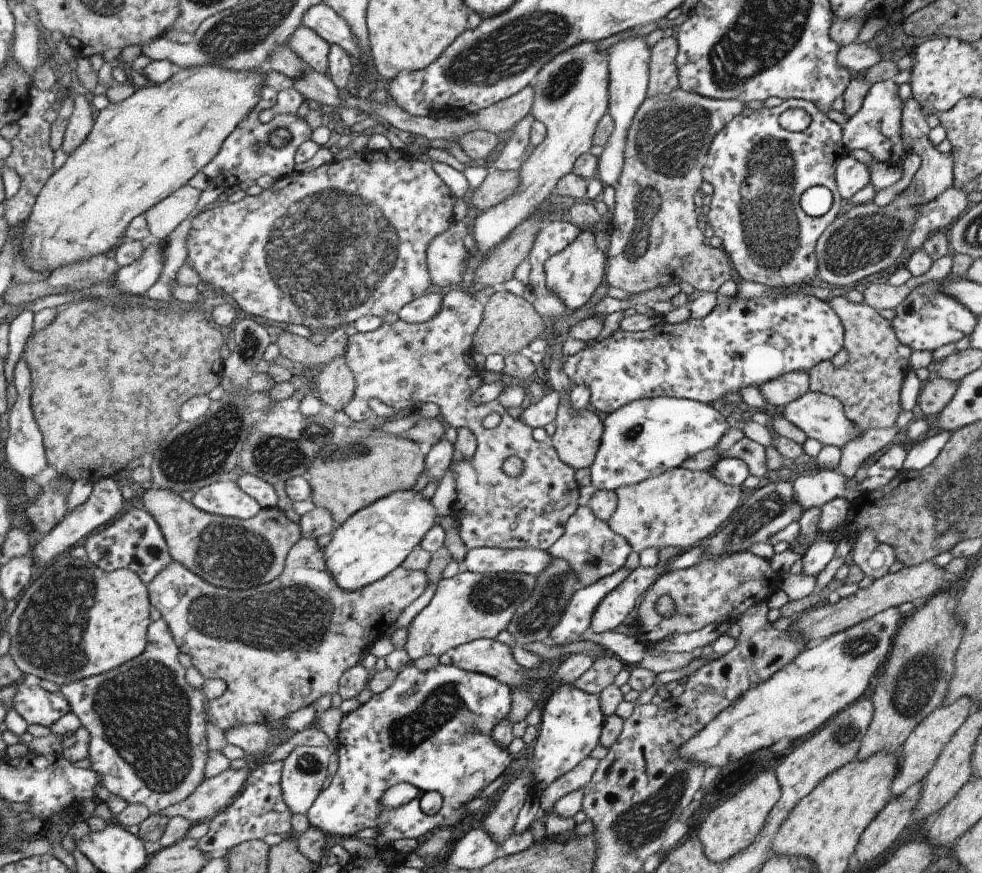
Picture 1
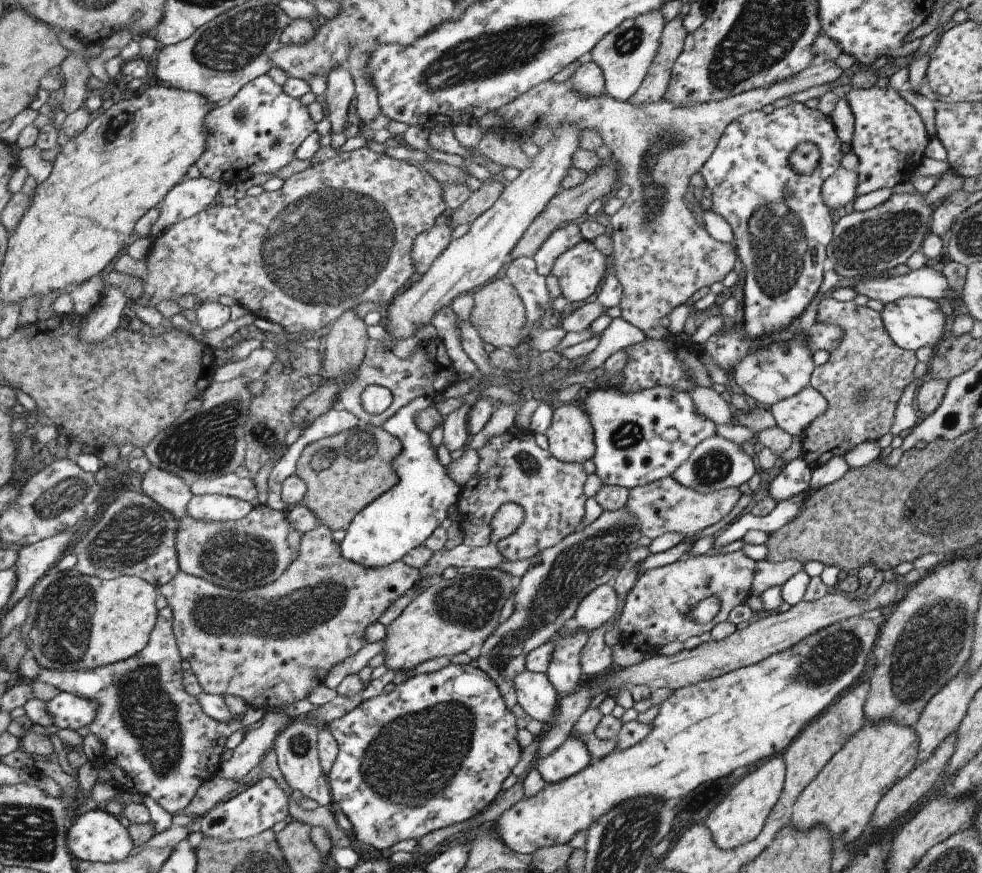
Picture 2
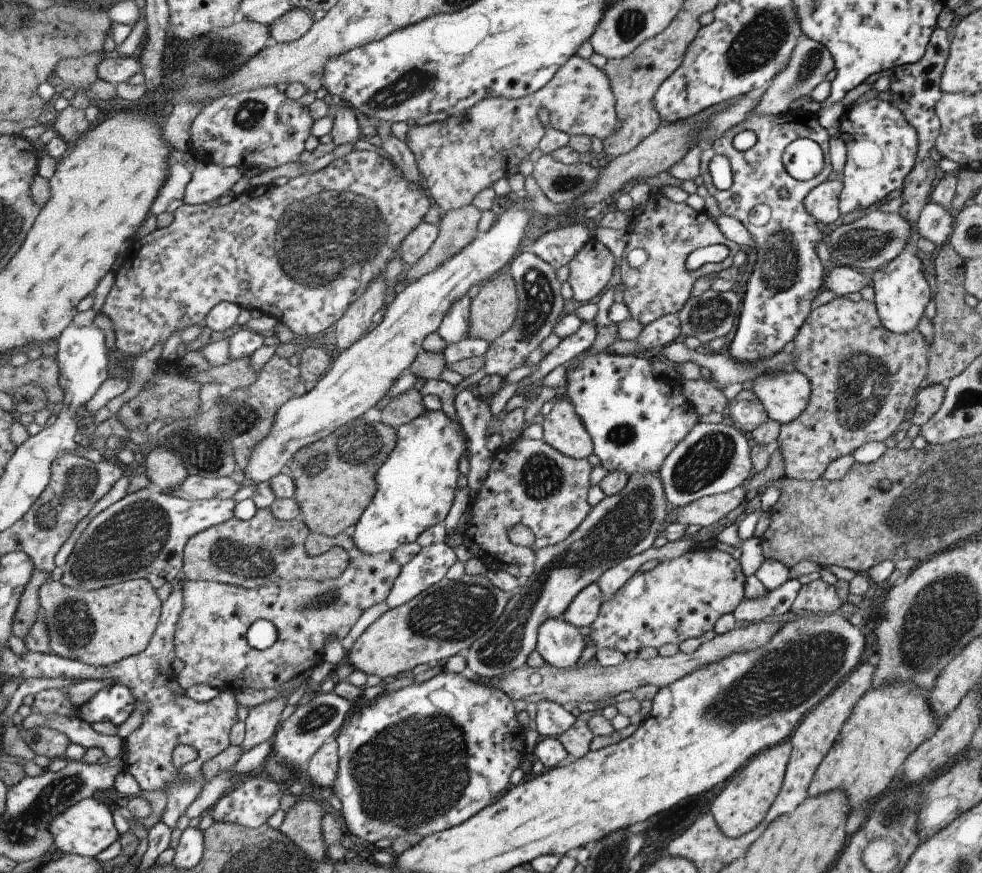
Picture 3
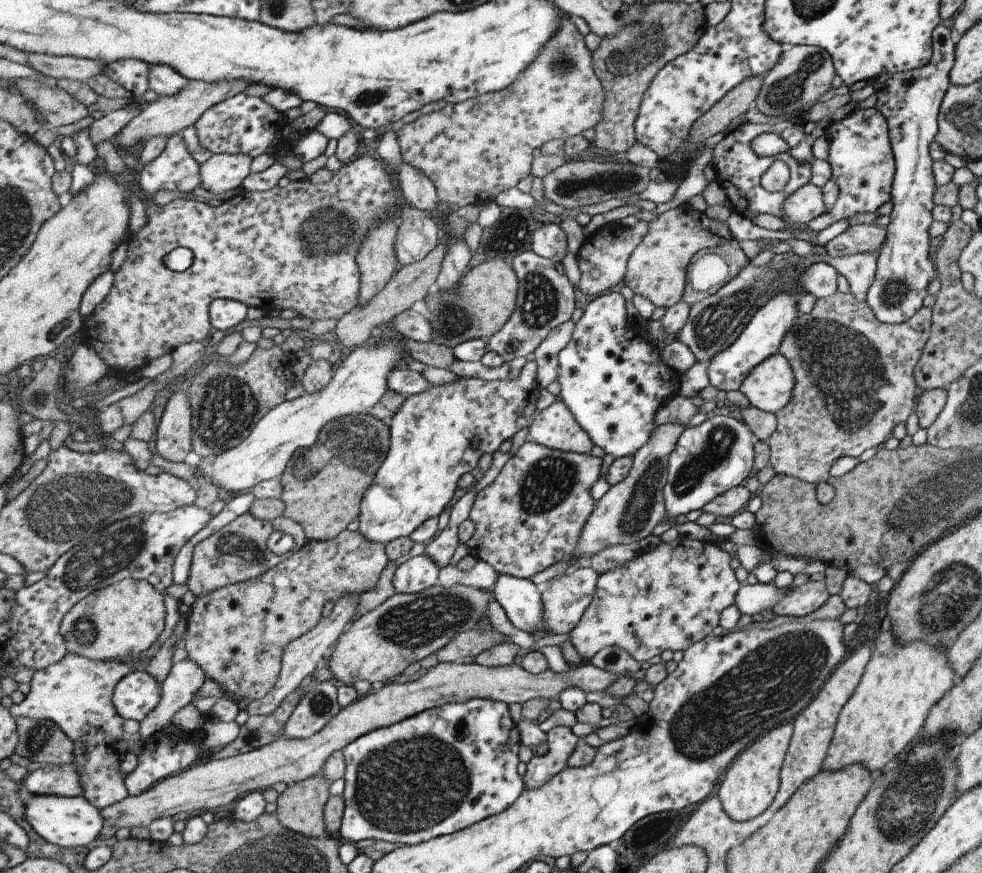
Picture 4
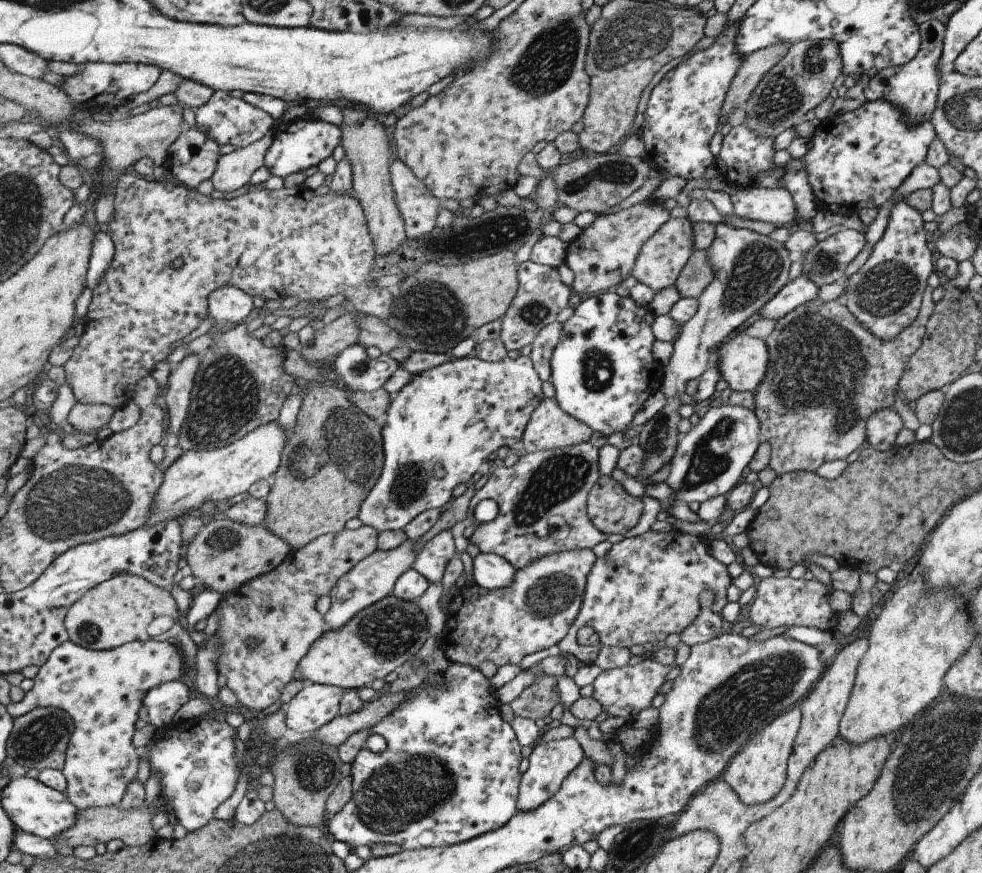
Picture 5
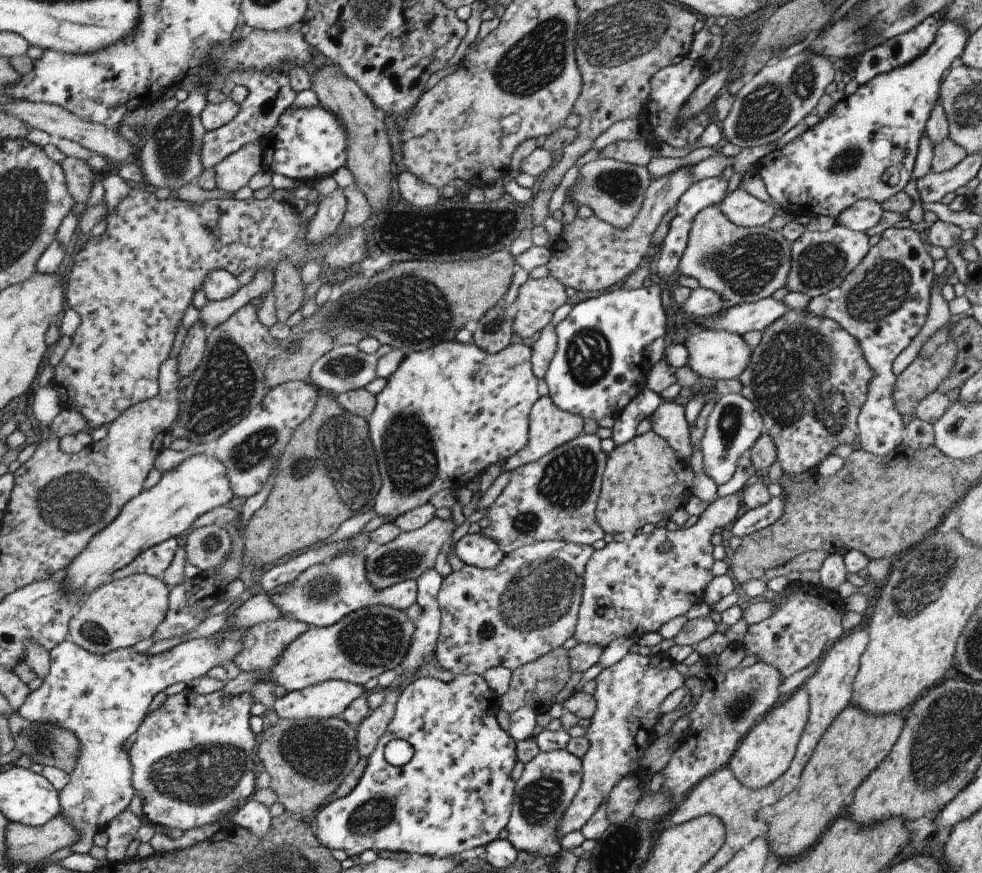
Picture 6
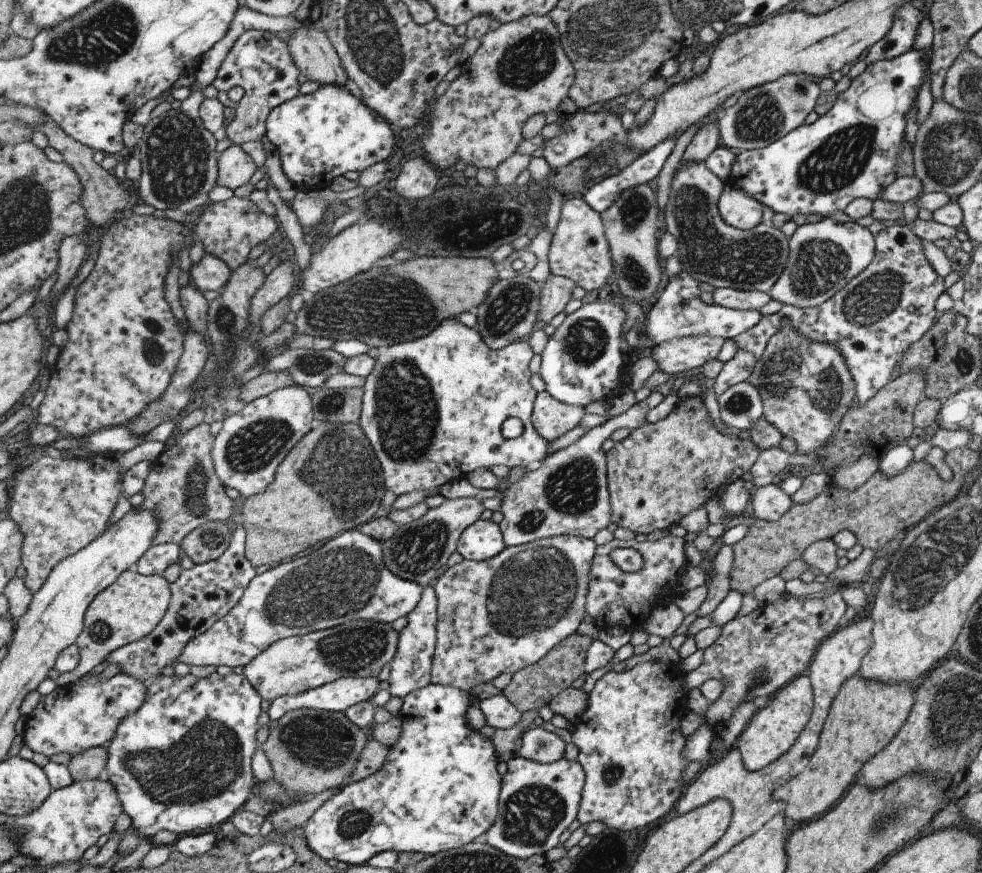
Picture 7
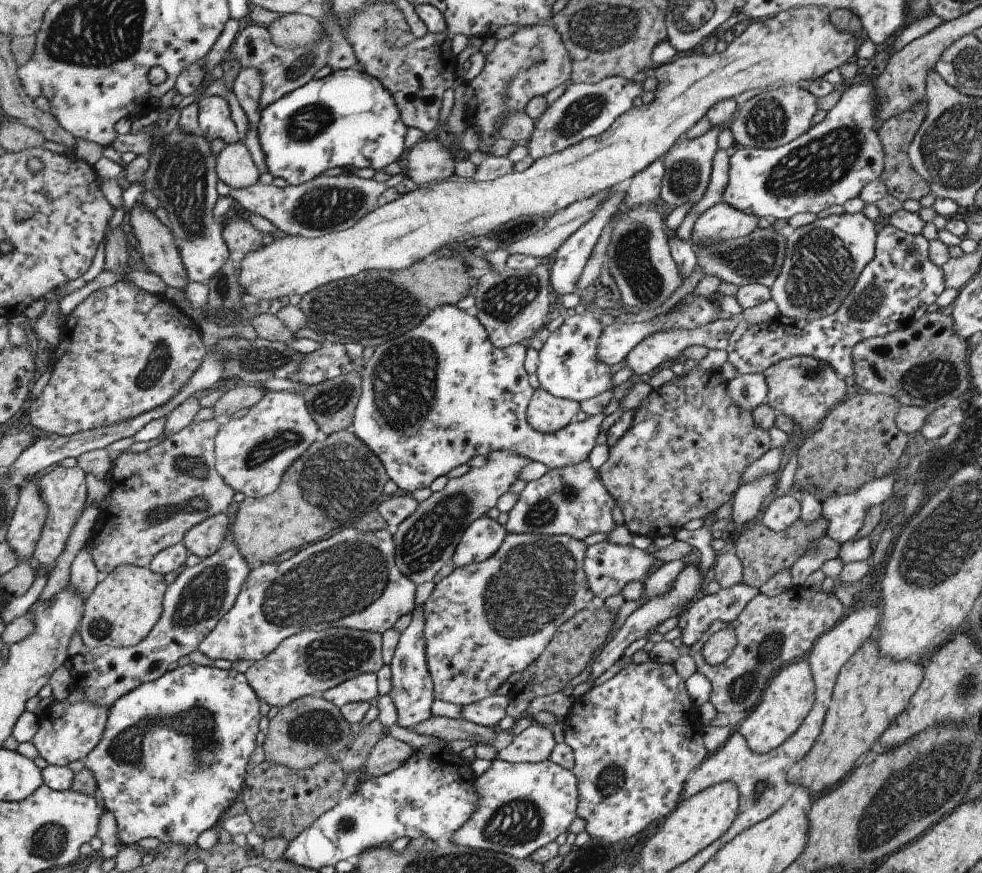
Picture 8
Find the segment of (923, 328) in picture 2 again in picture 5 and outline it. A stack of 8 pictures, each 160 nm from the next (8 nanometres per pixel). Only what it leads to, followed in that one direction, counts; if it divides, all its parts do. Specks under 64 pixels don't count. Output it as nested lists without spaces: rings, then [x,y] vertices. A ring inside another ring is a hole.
[[[929,19],[917,25],[920,45],[915,56],[900,64],[898,67],[887,67],[881,71],[871,69],[862,72],[858,77],[858,85],[861,86],[865,99],[887,99],[888,103],[902,108],[904,121],[911,125],[916,125],[922,120],[929,119],[932,115],[939,88],[940,75],[936,71],[938,58],[942,49],[942,38],[944,35],[944,25],[937,19]],[[904,198],[890,209],[890,217],[881,238],[872,246],[867,260],[847,278],[843,278],[841,303],[874,337],[891,341],[909,326],[920,309],[925,280],[933,269],[932,246],[925,240],[922,220]]]

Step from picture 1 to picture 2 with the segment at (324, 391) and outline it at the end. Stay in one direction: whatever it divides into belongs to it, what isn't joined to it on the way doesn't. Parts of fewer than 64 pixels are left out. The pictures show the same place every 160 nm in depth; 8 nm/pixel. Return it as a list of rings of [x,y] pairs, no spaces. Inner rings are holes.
[[[354,309],[345,312],[332,325],[323,340],[325,377],[340,377],[354,371],[366,357],[367,322]]]

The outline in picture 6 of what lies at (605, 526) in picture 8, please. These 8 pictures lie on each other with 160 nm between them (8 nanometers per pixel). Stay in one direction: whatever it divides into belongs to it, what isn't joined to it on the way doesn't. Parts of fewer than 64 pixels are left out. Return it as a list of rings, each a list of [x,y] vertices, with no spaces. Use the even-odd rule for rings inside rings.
[[[661,400],[648,418],[650,429],[668,442],[681,462],[687,463],[691,456],[692,444],[683,410],[684,407],[673,401]],[[581,434],[569,443],[549,451],[538,461],[516,468],[511,472],[507,486],[490,506],[490,524],[482,529],[482,533],[496,540],[505,554],[539,541],[564,540],[591,545],[594,540],[603,538],[604,532],[594,510],[601,491],[606,458],[603,449],[599,448],[599,438],[596,435]]]

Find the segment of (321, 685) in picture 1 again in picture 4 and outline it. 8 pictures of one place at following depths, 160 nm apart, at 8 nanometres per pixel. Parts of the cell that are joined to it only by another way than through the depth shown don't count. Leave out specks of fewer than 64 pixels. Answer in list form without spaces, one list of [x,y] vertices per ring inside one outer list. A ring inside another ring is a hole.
[[[360,530],[343,531],[330,541],[306,542],[277,567],[270,568],[255,579],[227,585],[197,597],[187,620],[188,629],[184,638],[187,658],[198,662],[206,676],[217,682],[227,695],[237,699],[247,698],[250,702],[265,698],[281,676],[284,663],[281,648],[318,626],[323,618],[325,602],[335,602],[345,595],[367,592],[377,586],[389,560],[386,544],[370,541]]]

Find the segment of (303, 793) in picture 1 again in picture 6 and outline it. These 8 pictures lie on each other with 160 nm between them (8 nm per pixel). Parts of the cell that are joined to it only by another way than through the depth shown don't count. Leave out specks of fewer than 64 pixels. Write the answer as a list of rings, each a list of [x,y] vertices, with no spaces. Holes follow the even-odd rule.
[[[335,679],[303,690],[287,692],[285,695],[275,698],[275,702],[271,706],[255,702],[251,708],[251,715],[263,716],[267,710],[271,709],[279,719],[328,719],[345,712],[354,700],[365,694],[368,694],[367,690],[359,683]]]

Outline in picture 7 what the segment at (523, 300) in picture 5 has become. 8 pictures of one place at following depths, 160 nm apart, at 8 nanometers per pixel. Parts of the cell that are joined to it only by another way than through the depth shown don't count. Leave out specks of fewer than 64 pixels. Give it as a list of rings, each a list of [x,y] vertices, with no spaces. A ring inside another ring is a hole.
[[[553,275],[543,282],[543,290],[539,299],[539,322],[548,324],[550,320],[563,310],[563,307],[571,299],[571,290],[576,284],[567,277]]]

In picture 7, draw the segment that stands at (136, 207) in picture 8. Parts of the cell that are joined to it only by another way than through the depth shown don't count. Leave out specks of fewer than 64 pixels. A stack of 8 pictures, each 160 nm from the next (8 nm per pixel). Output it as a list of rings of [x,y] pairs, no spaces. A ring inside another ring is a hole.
[[[187,283],[179,289],[179,292],[182,308],[189,321],[189,330],[207,335],[208,324],[206,318],[210,307],[210,300],[203,296],[202,290],[195,284]]]

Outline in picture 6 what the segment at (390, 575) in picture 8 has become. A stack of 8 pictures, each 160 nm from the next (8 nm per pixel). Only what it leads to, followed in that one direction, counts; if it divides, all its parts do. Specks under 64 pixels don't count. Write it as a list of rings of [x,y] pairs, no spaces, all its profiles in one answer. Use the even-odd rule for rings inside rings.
[[[365,552],[365,555],[343,553],[305,569],[296,579],[289,581],[283,590],[270,596],[270,600],[279,607],[284,617],[281,619],[301,621],[311,627],[323,628],[336,625],[346,616],[365,607],[385,605],[398,611],[405,611],[418,602],[418,581],[415,579],[378,589],[374,582],[368,579],[366,567],[368,554],[369,552]],[[227,623],[219,632],[209,636],[209,637],[198,637],[189,639],[187,642],[179,643],[174,646],[172,649],[168,651],[164,651],[161,654],[156,656],[147,658],[145,654],[137,652],[135,648],[129,647],[126,649],[119,649],[104,655],[96,655],[92,652],[89,652],[87,649],[81,648],[78,644],[75,644],[75,641],[65,640],[62,643],[57,644],[55,648],[52,648],[50,651],[50,670],[47,678],[43,680],[41,686],[33,691],[29,698],[22,704],[19,712],[20,715],[25,718],[25,720],[34,722],[34,723],[43,723],[43,724],[52,724],[62,729],[66,729],[67,731],[71,731],[75,733],[79,740],[82,742],[82,750],[80,751],[80,759],[78,760],[78,764],[76,769],[71,773],[70,783],[67,784],[61,792],[59,792],[59,814],[57,817],[67,819],[76,829],[78,833],[78,837],[75,839],[75,842],[69,847],[73,853],[87,853],[91,852],[91,848],[93,848],[93,838],[97,836],[97,832],[105,831],[106,826],[112,821],[115,820],[122,812],[125,812],[130,808],[130,804],[135,800],[136,790],[133,782],[133,762],[131,760],[131,755],[129,751],[126,751],[123,748],[123,743],[139,730],[139,727],[142,726],[143,721],[149,715],[149,706],[153,704],[153,700],[157,698],[157,694],[161,692],[161,690],[165,690],[165,688],[169,688],[171,684],[175,684],[175,682],[191,682],[191,680],[195,680],[195,678],[205,677],[205,674],[211,670],[211,668],[215,668],[217,665],[222,665],[223,667],[229,666],[231,662],[234,662],[237,656],[239,656],[244,649],[244,641],[246,640],[247,633],[249,632],[249,627],[241,627],[238,629],[237,627],[229,627]]]

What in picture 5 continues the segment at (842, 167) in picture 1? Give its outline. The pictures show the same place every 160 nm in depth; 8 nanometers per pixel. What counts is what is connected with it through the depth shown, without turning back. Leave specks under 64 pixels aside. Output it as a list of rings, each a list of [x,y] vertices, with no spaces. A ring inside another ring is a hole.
[[[745,187],[728,198],[734,214],[741,218],[773,222],[777,227],[797,222],[791,196],[783,187],[777,189]]]

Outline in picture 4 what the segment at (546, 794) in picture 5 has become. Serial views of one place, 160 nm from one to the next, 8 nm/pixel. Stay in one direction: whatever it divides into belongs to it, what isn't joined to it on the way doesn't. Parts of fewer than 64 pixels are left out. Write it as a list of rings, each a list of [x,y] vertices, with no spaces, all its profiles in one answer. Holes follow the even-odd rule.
[[[554,727],[546,732],[547,752],[532,756],[523,774],[525,790],[538,789],[552,776],[566,768],[566,760],[575,750],[577,738],[569,732],[569,727]]]

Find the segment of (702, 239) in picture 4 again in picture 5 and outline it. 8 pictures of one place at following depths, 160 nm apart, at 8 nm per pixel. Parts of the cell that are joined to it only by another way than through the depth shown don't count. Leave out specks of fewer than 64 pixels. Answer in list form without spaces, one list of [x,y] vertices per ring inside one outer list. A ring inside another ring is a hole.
[[[669,218],[650,236],[639,249],[630,276],[636,282],[646,284],[653,292],[673,285],[677,274],[689,255],[693,252],[691,242],[691,222],[688,218]]]

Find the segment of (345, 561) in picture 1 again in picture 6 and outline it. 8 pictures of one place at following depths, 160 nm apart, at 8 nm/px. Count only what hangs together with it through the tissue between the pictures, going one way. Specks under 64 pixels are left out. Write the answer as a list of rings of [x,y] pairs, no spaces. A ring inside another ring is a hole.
[[[455,339],[443,341],[424,351],[407,352],[396,371],[388,376],[385,388],[376,394],[375,410],[368,419],[370,437],[375,444],[375,452],[379,458],[380,473],[382,474],[382,487],[374,506],[375,516],[387,516],[390,522],[394,522],[399,515],[418,506],[426,505],[433,494],[447,490],[447,488],[454,491],[459,490],[467,486],[471,480],[475,480],[477,476],[481,476],[489,466],[498,463],[504,465],[506,461],[521,452],[530,443],[530,416],[540,397],[539,390],[537,390],[538,376],[532,367],[533,352],[532,345],[523,344],[521,340],[516,339],[509,347],[498,353],[487,352],[479,348],[475,342],[465,344]]]

